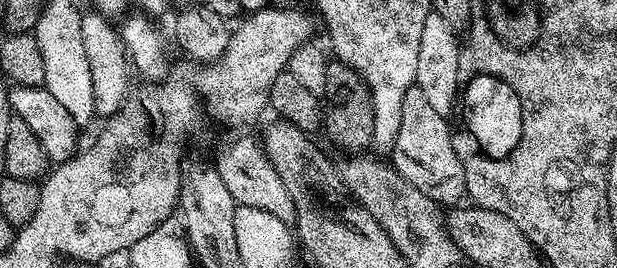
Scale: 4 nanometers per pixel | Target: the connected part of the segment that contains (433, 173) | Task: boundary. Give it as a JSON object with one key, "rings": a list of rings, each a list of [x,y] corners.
{"rings":[[[415,83],[407,95],[403,95],[403,119],[399,121],[399,135],[391,150],[391,164],[411,187],[419,187],[419,191],[438,206],[453,207],[466,200],[463,163],[459,163],[459,155],[455,155],[450,122],[431,108]]]}

